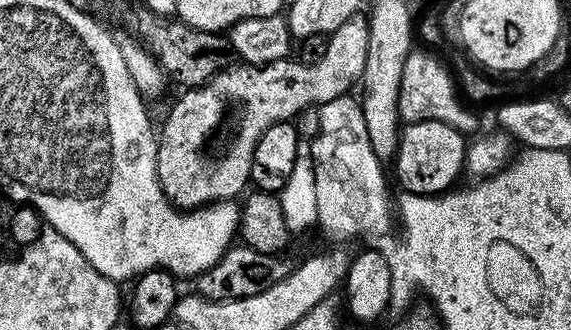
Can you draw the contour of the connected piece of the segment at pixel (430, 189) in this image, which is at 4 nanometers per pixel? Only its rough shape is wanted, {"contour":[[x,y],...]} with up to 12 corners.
{"contour":[[435,120],[406,124],[392,167],[403,193],[459,183],[467,137]]}

